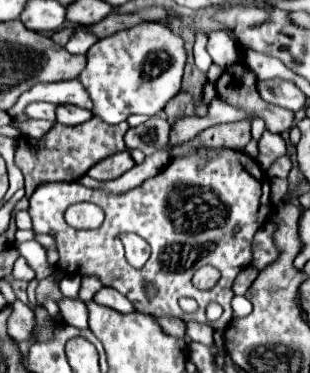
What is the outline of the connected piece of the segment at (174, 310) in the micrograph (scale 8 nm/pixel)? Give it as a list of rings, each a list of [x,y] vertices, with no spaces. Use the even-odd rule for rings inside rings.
[[[222,147],[218,151],[204,149],[178,159],[172,159],[166,169],[146,179],[130,193],[102,193],[102,189],[88,189],[72,183],[44,183],[30,197],[32,231],[52,235],[58,249],[58,269],[66,275],[94,275],[106,287],[114,287],[134,305],[136,311],[152,317],[180,317],[184,321],[208,323],[214,329],[226,329],[232,319],[230,301],[234,277],[252,263],[252,237],[262,227],[272,211],[270,179],[260,171],[256,161],[244,151]],[[90,201],[104,209],[106,219],[102,227],[80,231],[68,227],[64,211],[74,205]],[[120,233],[140,235],[152,249],[144,269],[134,269],[126,257]],[[202,265],[212,265],[220,271],[220,281],[210,291],[200,291],[192,285],[192,275]],[[144,283],[158,287],[158,297],[146,297]],[[180,297],[198,301],[198,311],[184,313],[178,307]],[[218,303],[224,313],[216,321],[208,321],[206,307]]]

